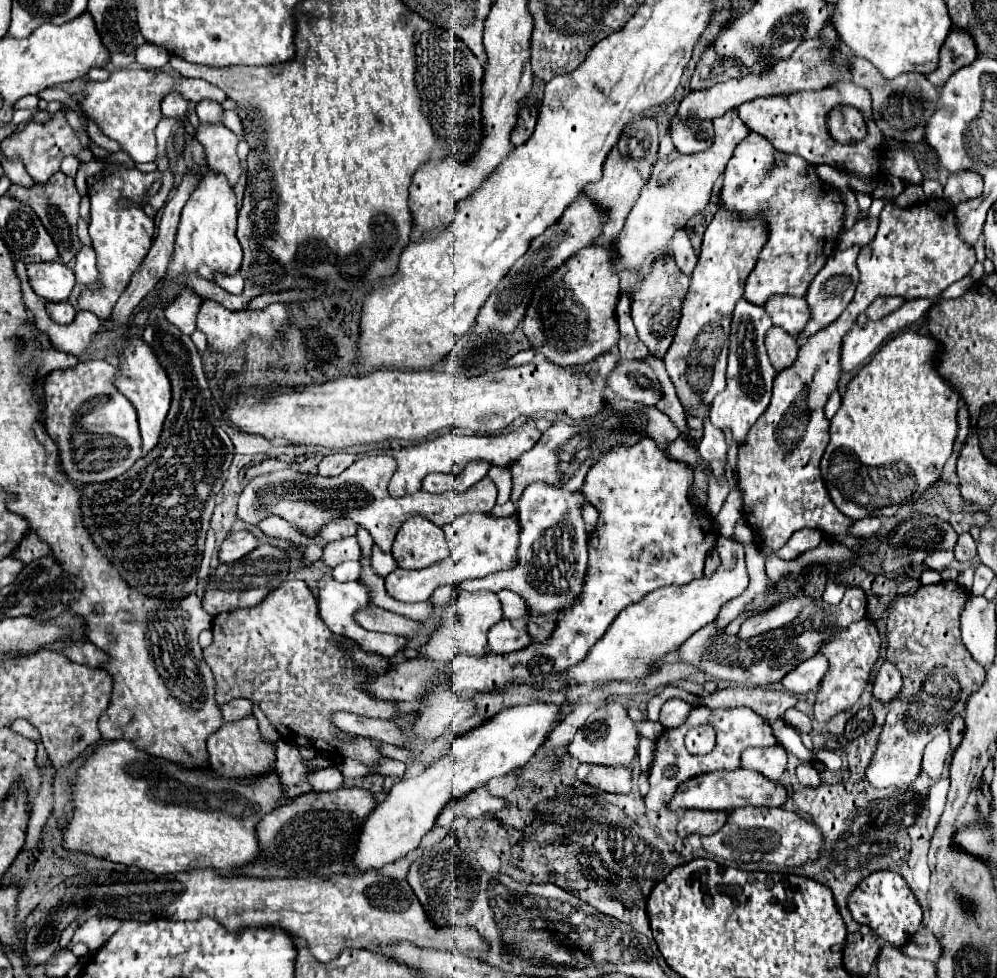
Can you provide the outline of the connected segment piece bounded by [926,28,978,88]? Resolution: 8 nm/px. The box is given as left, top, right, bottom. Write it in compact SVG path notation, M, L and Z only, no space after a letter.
M954 28L940 50L938 68L934 72L930 72L926 78L936 88L942 88L946 84L946 78L950 78L950 74L954 74L962 66L968 66L970 62L974 62L976 56L978 54L976 54L974 38L970 38L970 34L964 34L964 30L960 30L960 28Z

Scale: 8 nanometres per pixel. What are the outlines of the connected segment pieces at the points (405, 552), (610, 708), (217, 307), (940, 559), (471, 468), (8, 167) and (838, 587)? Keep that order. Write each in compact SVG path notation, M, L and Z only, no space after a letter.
M422 516L402 524L392 544L392 556L400 568L423 569L446 560L450 554L444 530Z
M606 704L598 708L584 726L576 732L574 740L568 744L568 754L580 762L598 764L598 766L630 766L638 752L640 732L628 716L628 710L622 704Z
M204 300L200 306L200 312L198 312L198 330L202 330L206 334L210 348L214 348L218 352L234 352L240 346L240 342L248 340L250 334L256 334L262 340L272 342L274 338L278 338L280 328L284 328L286 318L288 318L288 312L286 312L284 304L274 304L274 306L268 306L266 310L246 308L246 310L232 312L214 300Z
M936 550L926 558L926 566L936 572L946 570L952 562L954 562L954 552L946 552L946 550Z
M484 461L470 462L462 470L462 474L456 476L456 490L458 492L466 492L472 484L475 484L487 475L489 468L490 465Z
M6 162L4 164L4 174L12 180L12 184L24 186L24 188L32 188L34 180L28 176L28 172L22 168L20 162Z
M830 580L828 582L828 586L826 586L826 590L824 590L824 600L828 602L828 604L838 604L840 600L842 600L842 596L844 596L844 590L846 590L846 586L844 584L836 584L834 580Z

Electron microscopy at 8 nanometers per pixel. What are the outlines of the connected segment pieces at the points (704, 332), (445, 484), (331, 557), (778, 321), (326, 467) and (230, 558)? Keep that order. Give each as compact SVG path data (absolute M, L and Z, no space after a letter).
M718 212L708 224L702 252L694 268L690 290L684 300L680 326L674 342L664 356L668 376L676 386L676 394L690 414L692 406L710 404L718 392L726 388L728 334L734 304L744 294L744 282L756 266L758 254L768 238L768 226L762 218L740 218L738 214Z
M428 474L422 482L422 488L426 492L432 492L432 494L448 492L454 488L454 476L450 476L450 474Z
M344 538L344 540L338 540L338 542L330 542L324 548L322 562L328 568L336 568L342 562L358 560L358 558L360 558L360 546L358 546L356 538Z
M772 296L764 308L772 316L772 322L776 326L782 326L790 336L798 338L810 320L810 306L806 298L794 298L794 296Z
M334 452L330 456L326 456L318 468L322 468L322 476L338 476L342 474L344 468L348 468L350 464L354 464L356 456L354 454L346 454L346 452Z
M234 532L222 542L218 558L220 558L220 562L234 562L234 560L244 558L256 546L258 546L258 542L250 532Z

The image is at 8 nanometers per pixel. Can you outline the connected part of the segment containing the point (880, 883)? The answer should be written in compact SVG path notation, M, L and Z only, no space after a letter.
M890 870L872 872L862 882L858 882L858 886L850 892L848 910L858 924L866 924L868 928L872 928L874 934L878 934L878 938L886 940L896 948L900 948L906 938L914 934L922 924L922 908L918 900L914 898L906 880Z

